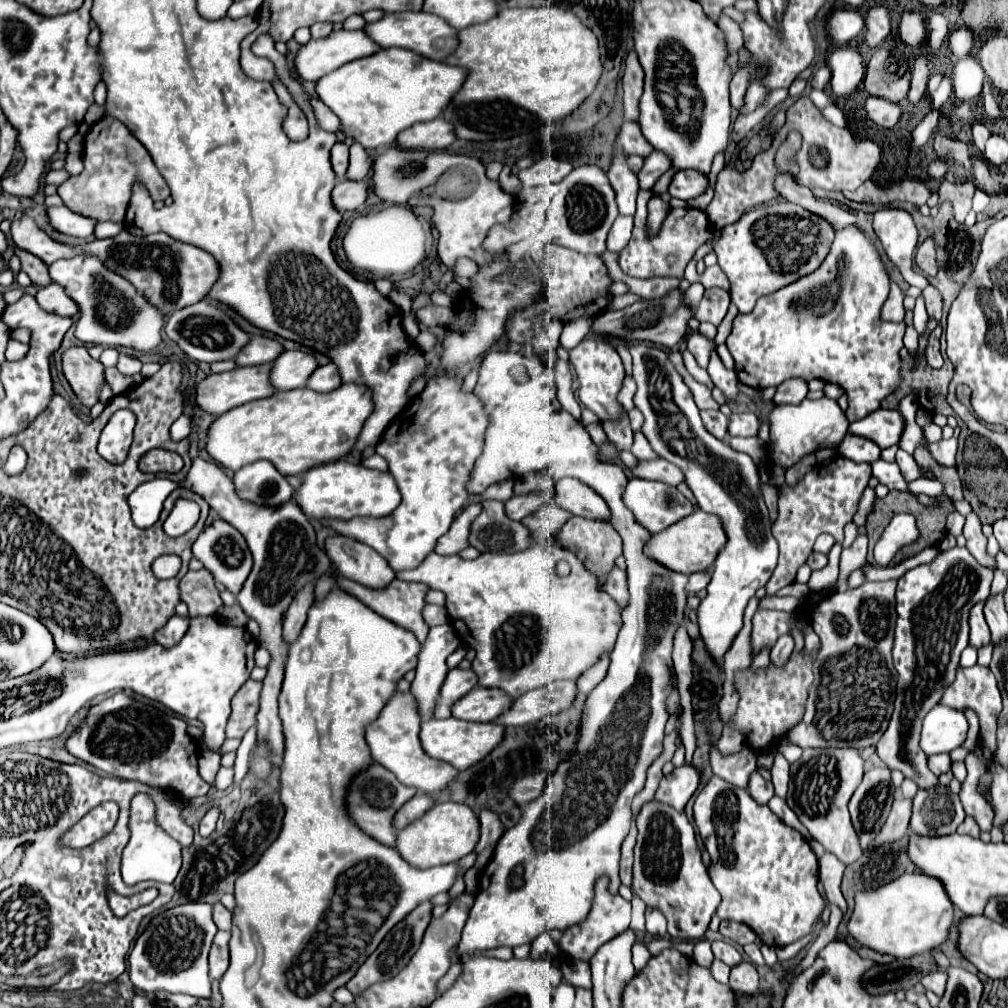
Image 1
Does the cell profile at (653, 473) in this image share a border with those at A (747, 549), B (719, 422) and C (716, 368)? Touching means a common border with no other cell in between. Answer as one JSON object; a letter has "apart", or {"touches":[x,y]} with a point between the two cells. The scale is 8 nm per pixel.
{"A":{"touches":[674,465]},"B":"apart","C":"apart"}

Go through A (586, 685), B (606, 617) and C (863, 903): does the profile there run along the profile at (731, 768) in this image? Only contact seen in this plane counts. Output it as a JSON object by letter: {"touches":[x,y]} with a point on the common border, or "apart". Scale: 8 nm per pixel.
{"A":"apart","B":"apart","C":"apart"}

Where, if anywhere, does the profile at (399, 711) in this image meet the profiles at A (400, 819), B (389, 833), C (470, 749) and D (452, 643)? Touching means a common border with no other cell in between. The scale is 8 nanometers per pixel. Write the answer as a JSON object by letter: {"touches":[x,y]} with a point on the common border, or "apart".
{"A":{"touches":[425,792]},"B":{"touches":[395,775]},"C":{"touches":[428,754]},"D":{"touches":[418,709]}}

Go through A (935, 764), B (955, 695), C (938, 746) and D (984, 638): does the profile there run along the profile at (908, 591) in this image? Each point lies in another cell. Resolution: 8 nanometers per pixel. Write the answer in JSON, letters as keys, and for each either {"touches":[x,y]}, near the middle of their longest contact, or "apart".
{"A":{"touches":[930,769]},"B":{"touches":[948,685]},"C":{"touches":[920,732]},"D":{"touches":[968,620]}}

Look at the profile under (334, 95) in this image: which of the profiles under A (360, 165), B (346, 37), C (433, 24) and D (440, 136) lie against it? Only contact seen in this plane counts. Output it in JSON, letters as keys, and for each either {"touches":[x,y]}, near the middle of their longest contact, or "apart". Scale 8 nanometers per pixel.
{"A":{"touches":[360,145]},"B":{"touches":[347,63]},"C":{"touches":[413,52]},"D":{"touches":[412,125]}}

